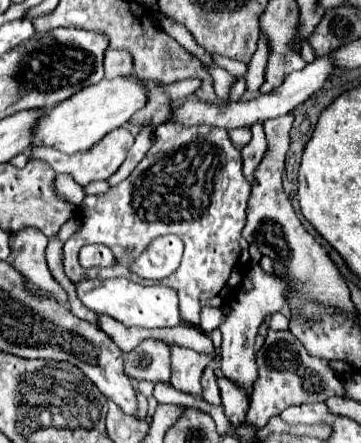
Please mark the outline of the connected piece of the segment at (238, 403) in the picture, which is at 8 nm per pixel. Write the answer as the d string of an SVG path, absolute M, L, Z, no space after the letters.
M217 377L221 397L223 397L223 409L229 421L237 427L245 421L245 413L249 409L249 393L241 389L241 385L233 385L227 377Z

